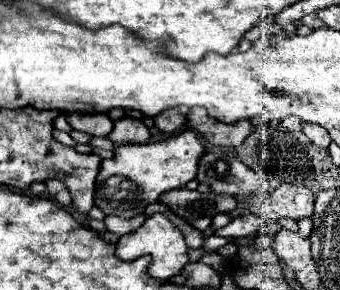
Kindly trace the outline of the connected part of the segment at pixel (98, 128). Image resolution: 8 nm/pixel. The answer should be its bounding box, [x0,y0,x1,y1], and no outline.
[68,114,114,136]

